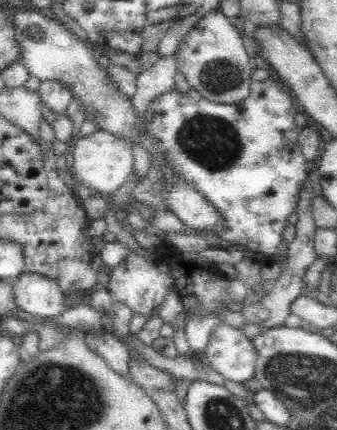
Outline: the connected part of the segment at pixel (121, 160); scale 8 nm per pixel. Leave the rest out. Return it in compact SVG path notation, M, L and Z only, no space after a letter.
M95 131L87 136L78 136L73 149L73 168L82 184L93 189L104 198L111 196L115 190L122 188L134 174L134 158L131 142L123 140L105 131Z

